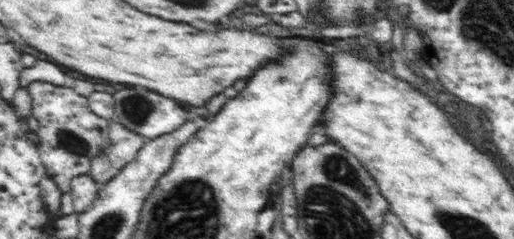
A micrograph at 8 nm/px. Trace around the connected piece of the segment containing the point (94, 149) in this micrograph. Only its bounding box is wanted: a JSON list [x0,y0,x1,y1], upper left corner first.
[28,81,110,193]

